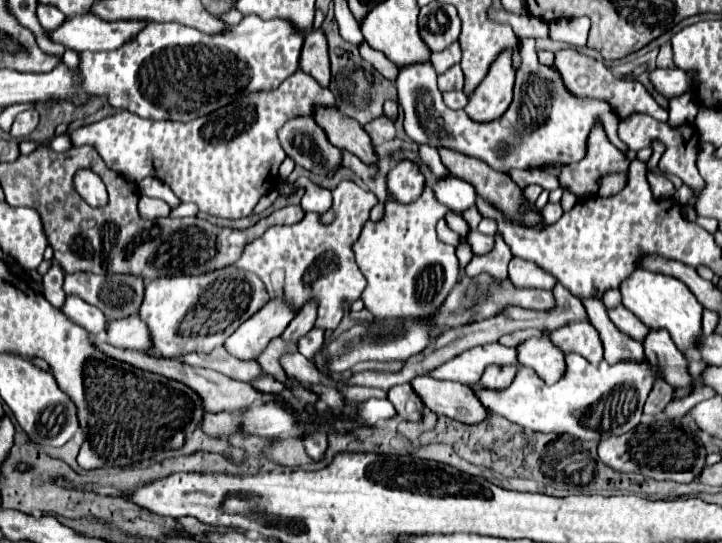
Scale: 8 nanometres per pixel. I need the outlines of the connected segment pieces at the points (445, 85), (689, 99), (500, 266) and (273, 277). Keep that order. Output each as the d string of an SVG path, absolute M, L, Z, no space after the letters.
M458 64L448 68L444 74L438 76L438 88L444 90L462 90L464 88L464 72Z
M684 92L680 94L680 98L668 98L668 106L670 106L670 124L672 126L680 126L684 122L694 122L696 110L698 110L698 102L694 92Z
M500 234L494 236L494 248L488 254L482 256L474 256L468 266L464 268L464 272L470 278L476 278L476 274L492 274L492 278L496 278L498 282L504 282L506 276L506 268L508 262L512 260L512 252L508 248L508 244L502 240Z
M344 180L332 190L332 210L334 220L330 224L322 224L322 216L318 212L308 212L300 222L290 226L272 226L260 238L250 242L244 248L242 258L236 262L236 268L248 270L256 274L268 294L270 300L290 302L294 314L302 310L302 306L310 300L318 304L316 328L334 330L344 312L342 302L344 296L360 296L366 288L366 280L354 262L352 244L360 236L362 224L368 220L370 208L378 204L378 198L370 190L362 190L358 184Z

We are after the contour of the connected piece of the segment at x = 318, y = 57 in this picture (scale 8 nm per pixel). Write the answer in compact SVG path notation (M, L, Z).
M312 30L304 36L304 46L300 54L300 70L316 78L320 86L330 82L330 62L328 62L328 40L322 30Z

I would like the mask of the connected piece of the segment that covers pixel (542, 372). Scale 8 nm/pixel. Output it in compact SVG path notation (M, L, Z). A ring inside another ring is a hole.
M530 338L518 346L518 360L522 366L536 370L544 382L556 382L564 376L566 370L566 354L556 350L552 342L544 338Z

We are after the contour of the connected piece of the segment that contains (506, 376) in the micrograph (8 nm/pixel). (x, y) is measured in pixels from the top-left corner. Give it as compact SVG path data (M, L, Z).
M488 366L478 384L486 390L504 390L504 386L512 384L514 376L516 366Z

